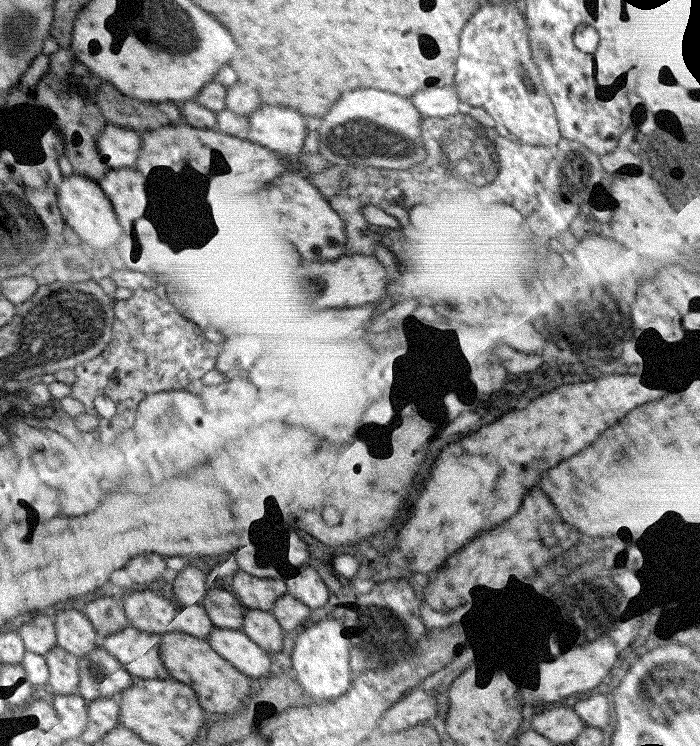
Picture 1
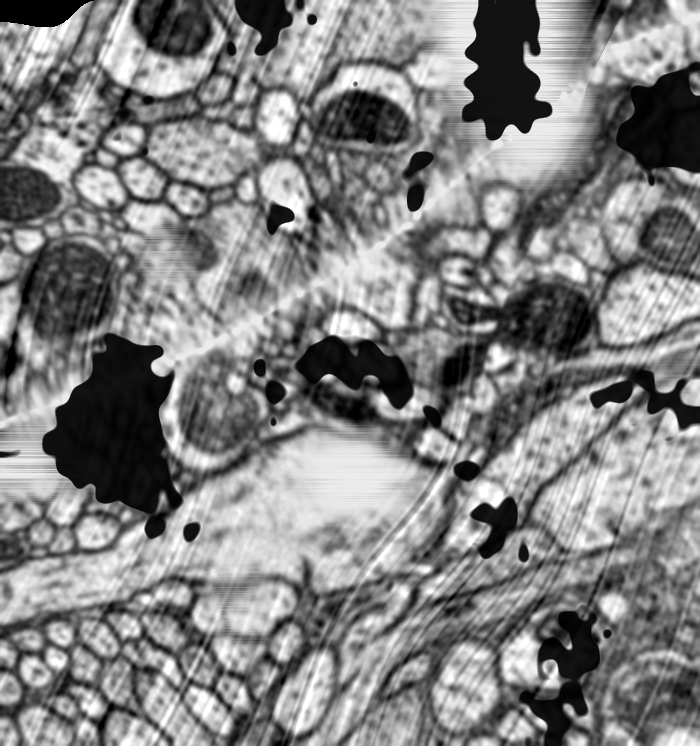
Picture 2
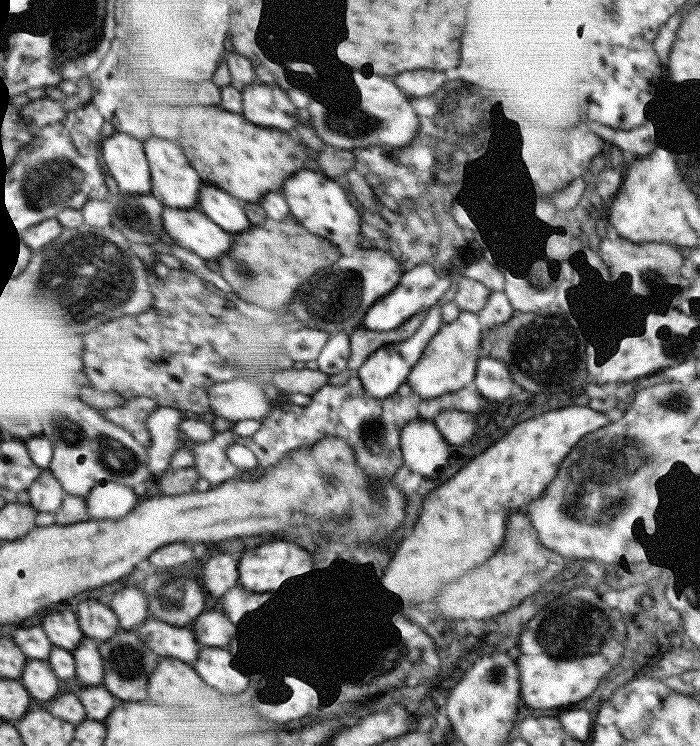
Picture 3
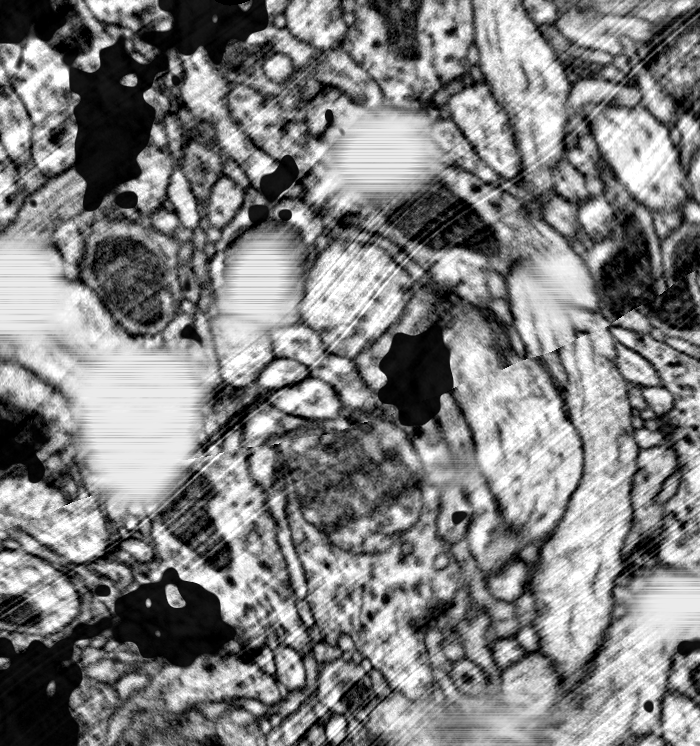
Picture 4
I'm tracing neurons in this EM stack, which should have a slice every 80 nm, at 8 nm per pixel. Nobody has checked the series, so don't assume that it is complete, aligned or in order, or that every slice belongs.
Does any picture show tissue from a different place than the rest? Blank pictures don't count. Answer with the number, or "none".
4

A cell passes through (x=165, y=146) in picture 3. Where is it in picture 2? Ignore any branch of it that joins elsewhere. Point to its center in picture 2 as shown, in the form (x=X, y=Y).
(x=146, y=183)

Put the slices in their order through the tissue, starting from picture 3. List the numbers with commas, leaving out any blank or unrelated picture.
3, 1, 2

